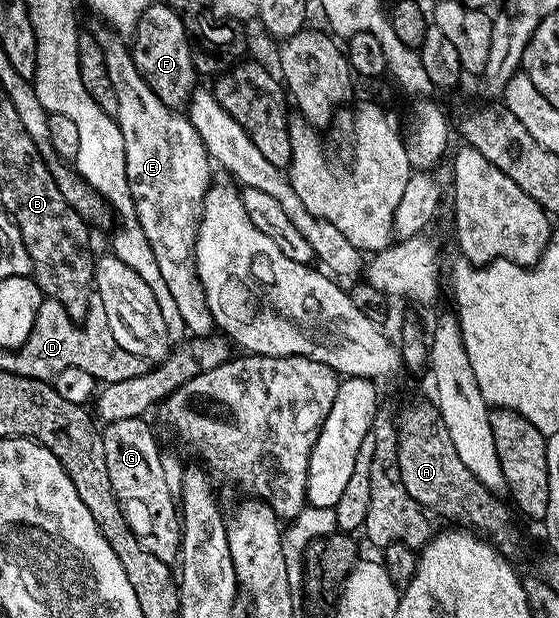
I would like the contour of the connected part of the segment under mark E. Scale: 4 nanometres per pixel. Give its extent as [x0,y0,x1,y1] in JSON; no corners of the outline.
[97,29,216,337]

